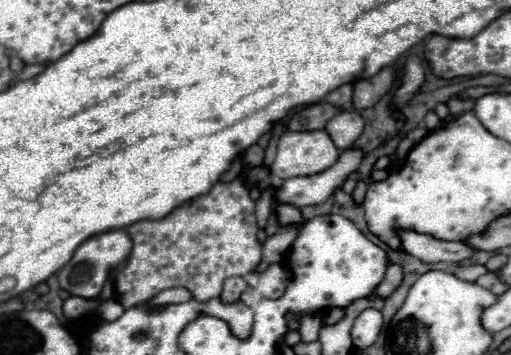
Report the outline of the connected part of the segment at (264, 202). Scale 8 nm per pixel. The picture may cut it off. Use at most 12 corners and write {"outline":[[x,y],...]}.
{"outline":[[270,191],[256,201],[258,227],[264,229],[272,213]]}

